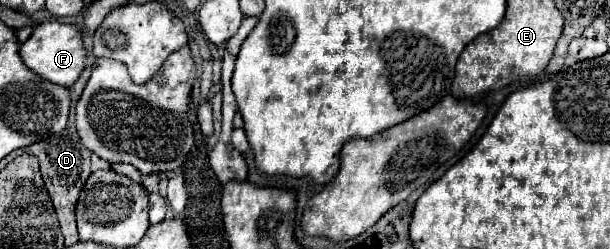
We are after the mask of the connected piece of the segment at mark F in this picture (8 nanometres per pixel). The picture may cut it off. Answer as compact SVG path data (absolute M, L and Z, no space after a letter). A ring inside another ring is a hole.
M59 20L41 22L33 30L33 34L29 36L29 40L21 46L19 54L21 54L21 60L25 62L25 66L29 70L33 70L35 74L39 74L41 78L45 78L49 82L63 84L63 86L75 84L79 80L81 72L87 66L85 64L87 52L85 52L81 30L75 24L65 24L65 22L59 22Z

